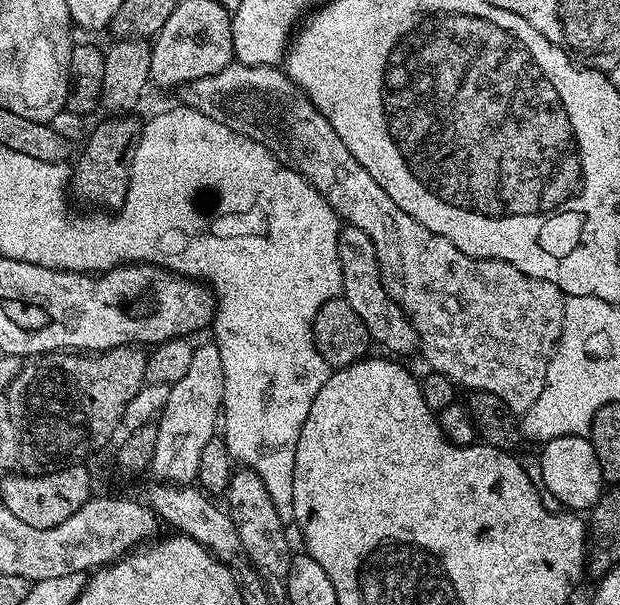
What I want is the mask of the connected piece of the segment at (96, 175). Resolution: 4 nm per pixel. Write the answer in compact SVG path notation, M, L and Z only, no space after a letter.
M113 114L102 124L92 125L91 131L83 141L85 149L77 160L77 168L72 169L71 184L78 188L93 206L100 206L105 210L120 209L125 201L125 194L129 189L129 167L141 137L142 121L136 120L133 114Z

